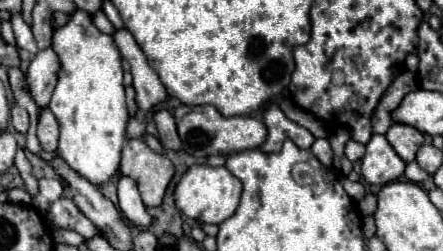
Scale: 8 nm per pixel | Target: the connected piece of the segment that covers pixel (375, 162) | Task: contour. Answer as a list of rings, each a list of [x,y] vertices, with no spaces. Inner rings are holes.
[[[381,134],[371,136],[361,164],[363,178],[369,184],[383,186],[403,176],[403,170],[405,170],[405,162],[395,154],[395,150],[391,150],[391,144],[387,142],[387,138]]]

